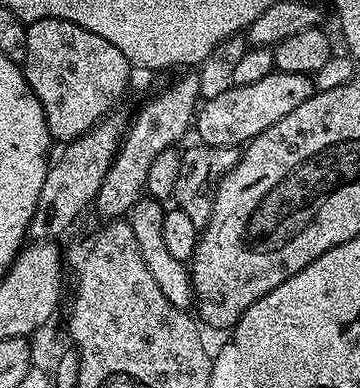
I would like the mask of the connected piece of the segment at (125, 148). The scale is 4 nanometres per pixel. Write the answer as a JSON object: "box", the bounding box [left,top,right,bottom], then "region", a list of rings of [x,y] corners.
{"box":[93,77,201,219],"region":[[[179,77],[172,85],[167,85],[156,97],[151,97],[139,109],[139,114],[126,126],[123,141],[111,167],[109,175],[105,175],[105,183],[101,183],[101,191],[95,197],[93,209],[103,219],[123,219],[131,212],[144,196],[149,167],[157,160],[157,155],[166,149],[174,149],[179,140],[193,129],[195,114],[201,104],[199,96],[199,78]]]}

